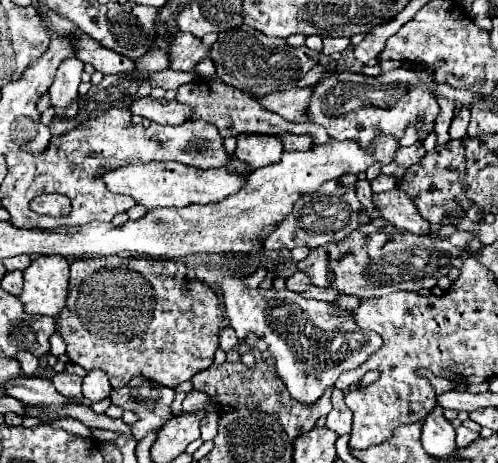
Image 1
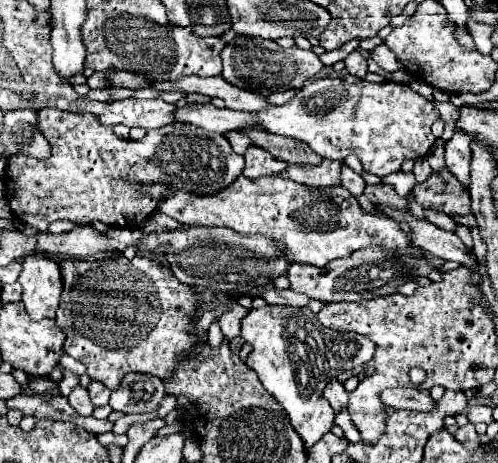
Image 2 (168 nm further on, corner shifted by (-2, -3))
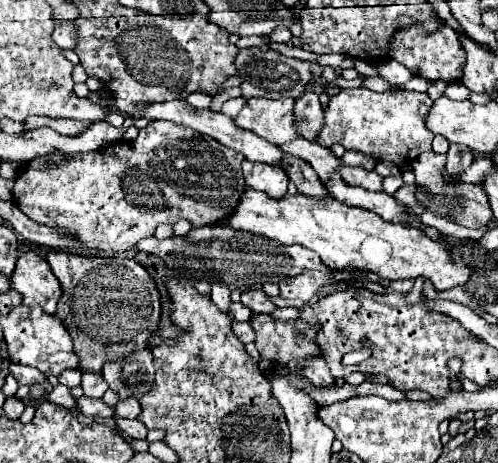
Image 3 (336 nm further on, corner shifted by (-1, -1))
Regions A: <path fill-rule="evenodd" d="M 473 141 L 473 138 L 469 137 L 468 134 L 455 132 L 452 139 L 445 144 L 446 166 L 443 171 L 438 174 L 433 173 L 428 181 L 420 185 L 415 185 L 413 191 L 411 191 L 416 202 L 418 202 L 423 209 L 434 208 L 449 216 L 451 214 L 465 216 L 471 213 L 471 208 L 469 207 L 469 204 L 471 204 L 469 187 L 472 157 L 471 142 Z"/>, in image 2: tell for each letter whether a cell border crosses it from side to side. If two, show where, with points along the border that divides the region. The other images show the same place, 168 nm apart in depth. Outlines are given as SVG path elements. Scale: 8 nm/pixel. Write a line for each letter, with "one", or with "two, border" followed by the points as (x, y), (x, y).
A: two, border (445, 167), (456, 179), (468, 190)

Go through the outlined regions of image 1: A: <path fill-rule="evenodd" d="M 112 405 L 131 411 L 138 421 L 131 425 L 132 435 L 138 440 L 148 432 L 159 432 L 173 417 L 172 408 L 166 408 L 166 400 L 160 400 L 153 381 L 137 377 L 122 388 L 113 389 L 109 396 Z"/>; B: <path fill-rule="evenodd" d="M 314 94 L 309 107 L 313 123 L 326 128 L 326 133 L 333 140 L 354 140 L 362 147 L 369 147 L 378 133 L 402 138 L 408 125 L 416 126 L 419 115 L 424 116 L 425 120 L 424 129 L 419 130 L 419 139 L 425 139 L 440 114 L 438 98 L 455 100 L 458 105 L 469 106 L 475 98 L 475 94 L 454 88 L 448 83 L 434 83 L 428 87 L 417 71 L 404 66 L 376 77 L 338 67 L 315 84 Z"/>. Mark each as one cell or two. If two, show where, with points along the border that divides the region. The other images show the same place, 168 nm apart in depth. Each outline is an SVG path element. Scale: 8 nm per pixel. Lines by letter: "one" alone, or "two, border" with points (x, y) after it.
A: one
B: one

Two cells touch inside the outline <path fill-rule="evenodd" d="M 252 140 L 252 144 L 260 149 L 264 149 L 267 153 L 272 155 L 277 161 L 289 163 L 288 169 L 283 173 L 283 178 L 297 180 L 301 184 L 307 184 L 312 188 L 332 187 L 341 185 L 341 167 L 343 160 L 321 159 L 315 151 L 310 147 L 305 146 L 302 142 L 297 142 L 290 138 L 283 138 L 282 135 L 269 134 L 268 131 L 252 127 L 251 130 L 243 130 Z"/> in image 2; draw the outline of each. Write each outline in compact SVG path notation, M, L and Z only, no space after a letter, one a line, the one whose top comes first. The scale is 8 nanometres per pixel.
M257 127L243 132L247 133L256 147L264 149L277 161L289 163L289 166L316 166L322 161L320 155L297 140L269 134L268 131L259 130Z
M323 159L316 166L289 166L282 176L312 188L339 186L342 165L343 160Z

